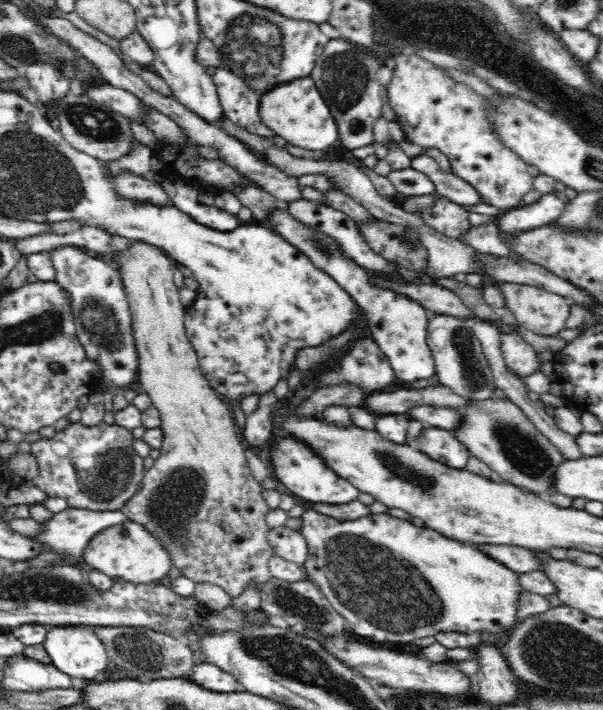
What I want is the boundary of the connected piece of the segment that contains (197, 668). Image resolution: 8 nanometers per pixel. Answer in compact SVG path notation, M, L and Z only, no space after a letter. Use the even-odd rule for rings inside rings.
M202 661L193 665L192 680L214 692L232 692L241 686L232 674L210 661Z

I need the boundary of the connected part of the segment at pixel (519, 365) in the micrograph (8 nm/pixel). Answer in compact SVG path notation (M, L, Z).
M501 335L501 355L509 370L521 378L537 371L539 356L519 335Z

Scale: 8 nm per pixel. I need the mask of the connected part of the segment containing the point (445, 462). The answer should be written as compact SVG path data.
M428 426L412 444L430 460L453 471L465 470L471 456L465 445L458 442L448 429Z

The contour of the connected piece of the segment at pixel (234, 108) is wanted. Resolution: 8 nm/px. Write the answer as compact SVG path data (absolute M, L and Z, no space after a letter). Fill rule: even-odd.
M216 67L211 79L217 88L221 106L230 122L245 128L252 134L271 138L269 128L260 120L260 95L248 88L249 82L243 75L232 74L226 68Z

